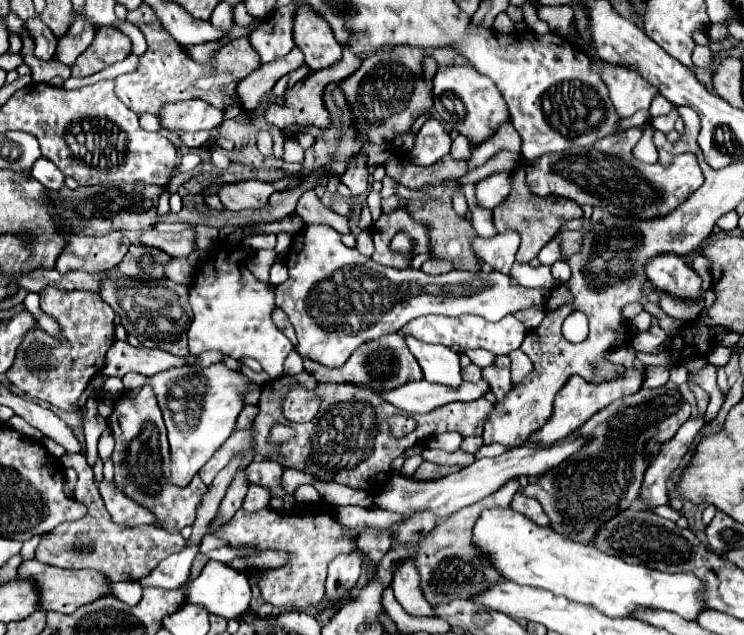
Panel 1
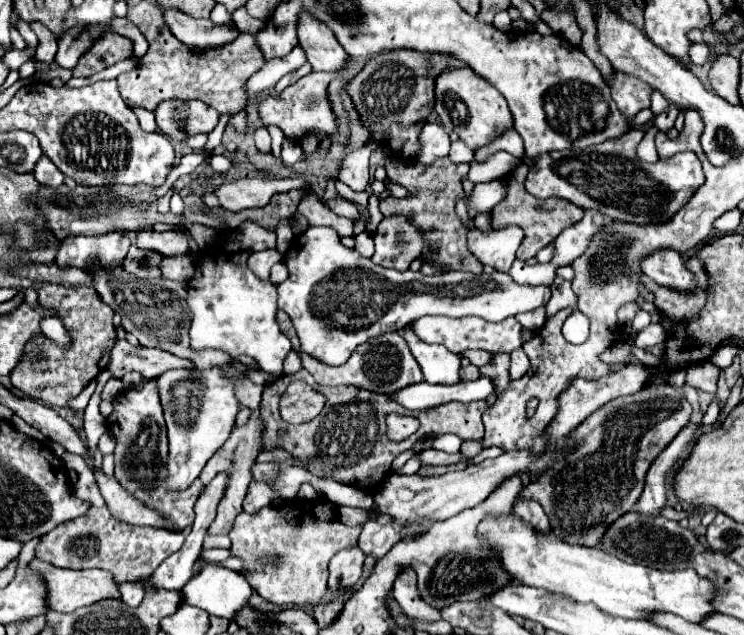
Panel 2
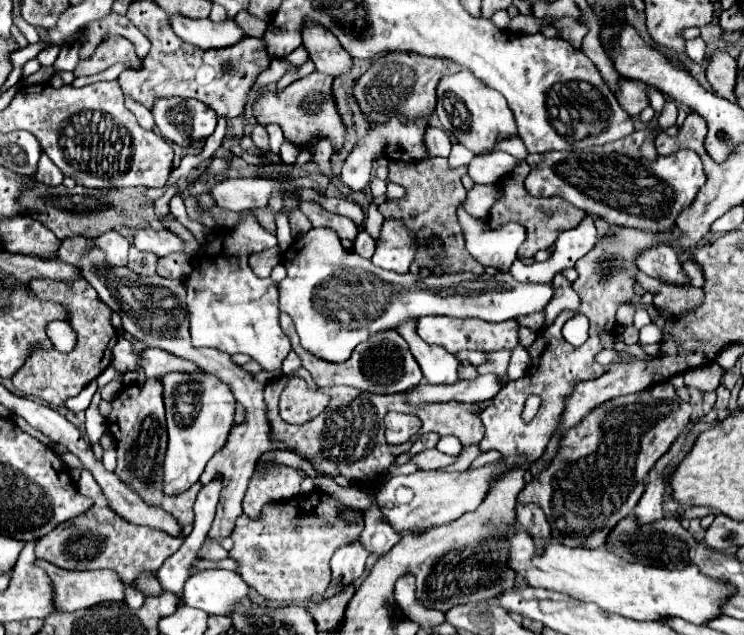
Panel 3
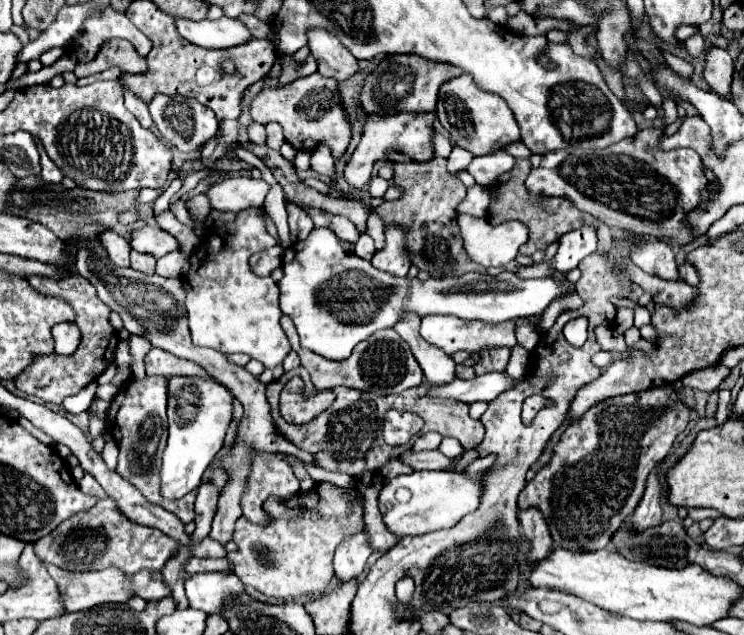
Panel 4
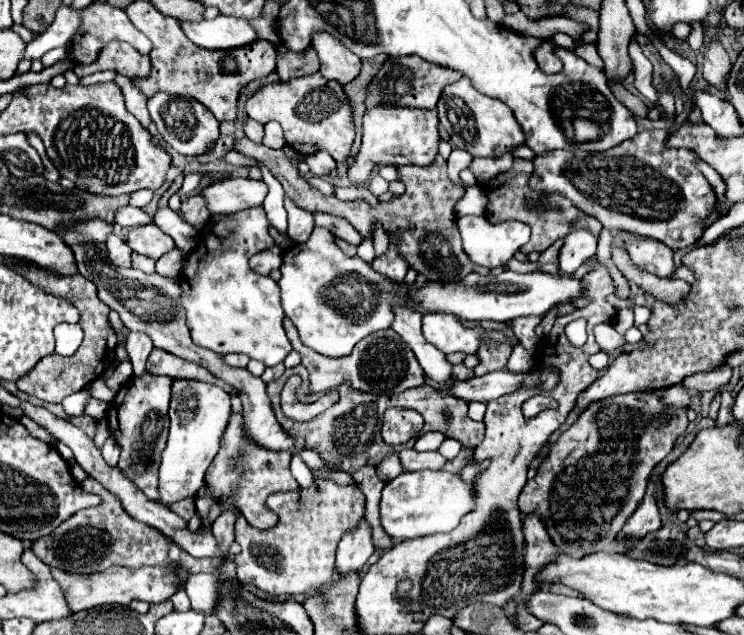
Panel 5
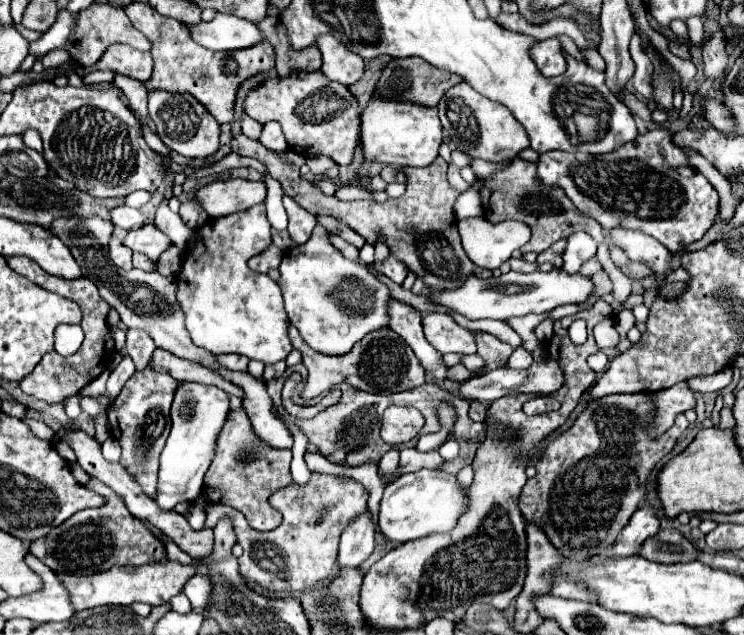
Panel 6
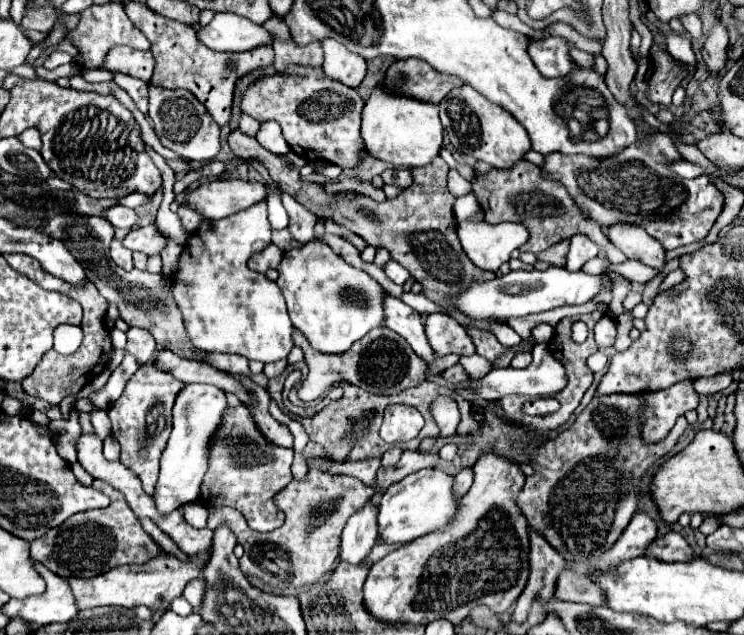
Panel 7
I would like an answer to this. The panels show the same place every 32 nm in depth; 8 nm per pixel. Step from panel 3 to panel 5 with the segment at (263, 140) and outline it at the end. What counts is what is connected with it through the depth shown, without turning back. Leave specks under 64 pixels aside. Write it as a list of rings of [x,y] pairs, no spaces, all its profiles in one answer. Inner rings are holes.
[[[246,118],[246,122],[244,122],[244,134],[246,134],[250,140],[254,140],[254,142],[262,142],[264,126],[260,126],[260,122],[256,122],[256,120]]]

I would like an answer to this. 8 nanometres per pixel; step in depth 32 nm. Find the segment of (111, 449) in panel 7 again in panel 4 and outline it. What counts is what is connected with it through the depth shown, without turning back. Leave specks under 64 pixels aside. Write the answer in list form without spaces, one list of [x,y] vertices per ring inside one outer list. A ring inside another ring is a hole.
[[[108,440],[104,450],[102,450],[102,458],[108,464],[108,468],[116,468],[116,460],[118,460],[118,446],[114,440]]]

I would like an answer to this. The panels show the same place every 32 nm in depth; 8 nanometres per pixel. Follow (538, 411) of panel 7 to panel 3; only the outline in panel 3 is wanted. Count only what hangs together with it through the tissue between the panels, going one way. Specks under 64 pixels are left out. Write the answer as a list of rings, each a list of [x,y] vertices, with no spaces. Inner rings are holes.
[[[530,396],[530,398],[526,400],[522,413],[522,418],[526,423],[529,423],[532,418],[534,418],[540,408],[540,402],[542,402],[542,400],[540,400],[538,396]]]

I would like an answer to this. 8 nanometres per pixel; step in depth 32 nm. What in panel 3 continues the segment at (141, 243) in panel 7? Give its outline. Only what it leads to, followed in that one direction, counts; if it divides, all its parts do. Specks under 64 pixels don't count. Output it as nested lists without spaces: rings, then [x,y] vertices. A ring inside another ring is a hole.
[[[150,226],[134,230],[134,246],[156,256],[168,256],[172,252],[184,250],[184,242],[178,236],[174,236],[168,230],[154,230]]]

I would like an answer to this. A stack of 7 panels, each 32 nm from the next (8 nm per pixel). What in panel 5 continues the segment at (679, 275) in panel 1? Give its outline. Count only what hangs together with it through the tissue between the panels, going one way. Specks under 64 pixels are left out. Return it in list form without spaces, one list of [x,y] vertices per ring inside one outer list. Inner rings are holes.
[[[626,230],[614,232],[614,242],[620,244],[634,264],[642,266],[646,272],[656,274],[660,278],[670,278],[674,274],[674,262],[672,262],[672,250],[648,236],[630,234]]]

